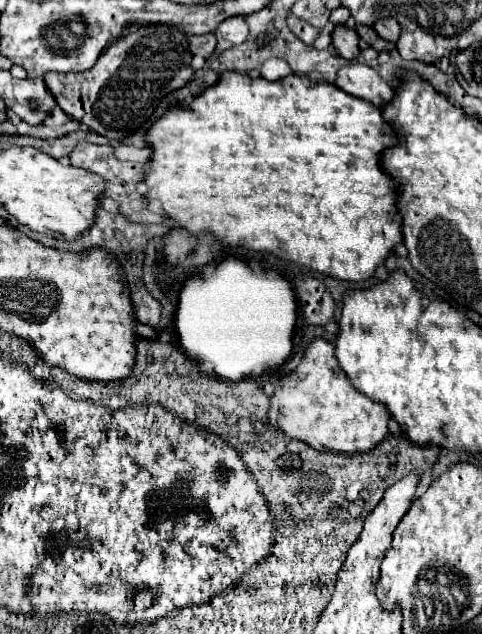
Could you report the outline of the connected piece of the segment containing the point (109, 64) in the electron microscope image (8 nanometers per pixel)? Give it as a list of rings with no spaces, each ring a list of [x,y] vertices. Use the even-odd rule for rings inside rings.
[[[148,24],[148,26],[128,26],[122,38],[114,40],[98,58],[96,66],[82,74],[46,74],[44,82],[50,92],[56,96],[58,106],[72,116],[76,122],[86,124],[92,132],[104,134],[110,140],[124,140],[134,134],[156,110],[162,94],[168,96],[174,90],[184,88],[194,78],[194,70],[190,66],[192,54],[188,50],[188,36],[176,28],[164,24]]]

